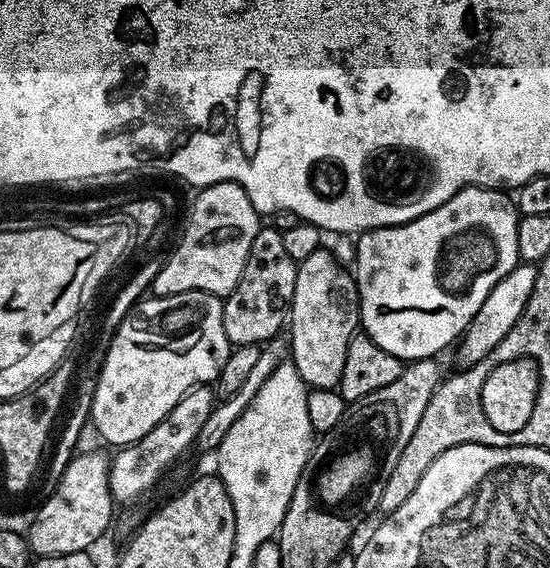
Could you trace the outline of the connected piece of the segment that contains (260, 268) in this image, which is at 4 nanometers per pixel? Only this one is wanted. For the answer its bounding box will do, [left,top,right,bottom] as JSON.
[222,227,298,346]

